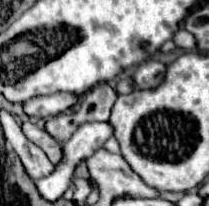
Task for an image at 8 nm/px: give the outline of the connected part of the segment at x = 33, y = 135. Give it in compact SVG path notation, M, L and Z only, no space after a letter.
M24 122L24 124L22 124L22 132L26 134L26 138L28 138L30 142L34 142L36 146L40 146L40 148L48 154L48 158L50 158L52 164L60 162L60 146L58 146L58 142L56 142L48 132L44 132L42 128L38 128L38 126L32 124L32 122Z

